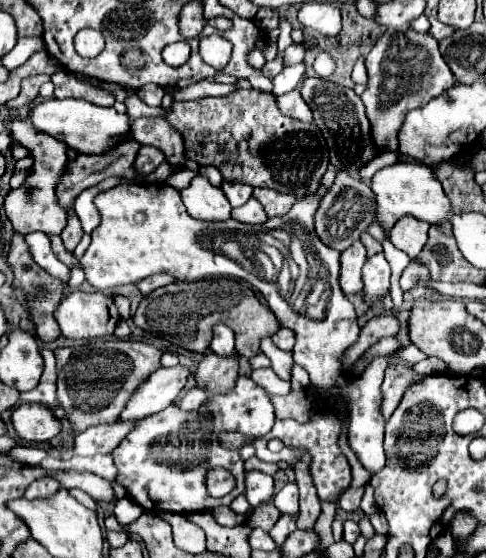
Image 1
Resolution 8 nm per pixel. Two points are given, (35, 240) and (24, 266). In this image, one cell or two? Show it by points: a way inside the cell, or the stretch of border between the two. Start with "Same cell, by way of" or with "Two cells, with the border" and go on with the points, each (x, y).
Two cells, with the border (24, 237), (33, 260), (38, 265), (41, 265), (41, 268), (44, 268), (45, 272), (49, 273), (49, 276), (62, 280), (67, 285)

